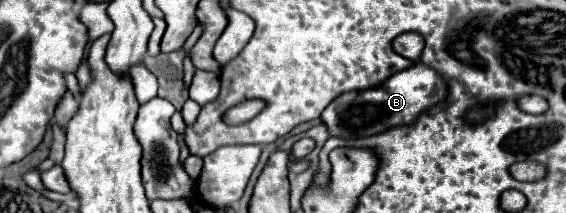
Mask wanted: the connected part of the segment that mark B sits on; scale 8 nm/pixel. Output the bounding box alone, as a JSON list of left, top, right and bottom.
[321,32,445,138]

